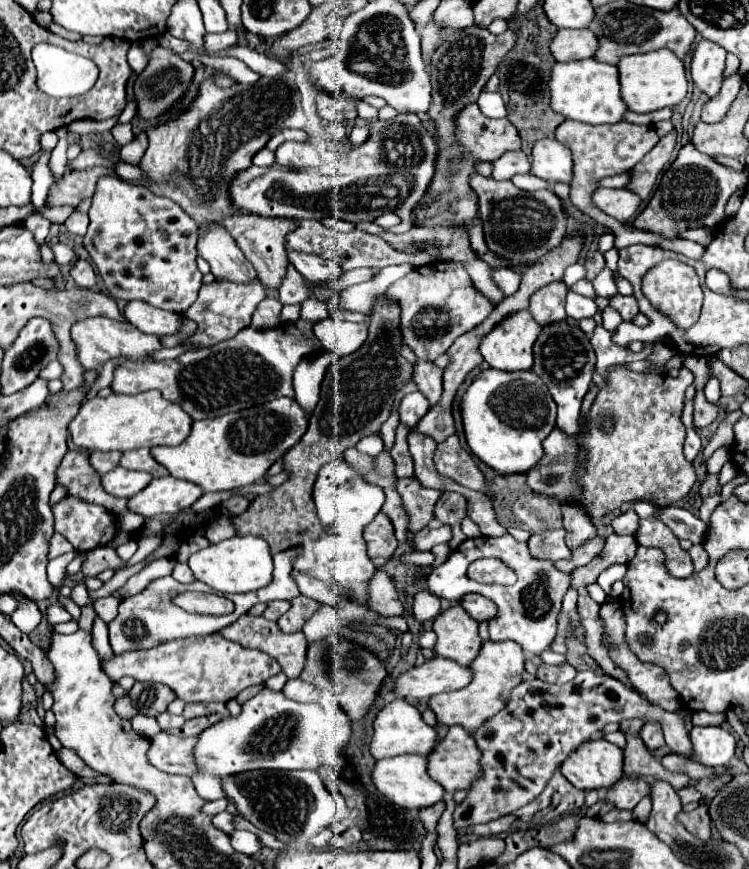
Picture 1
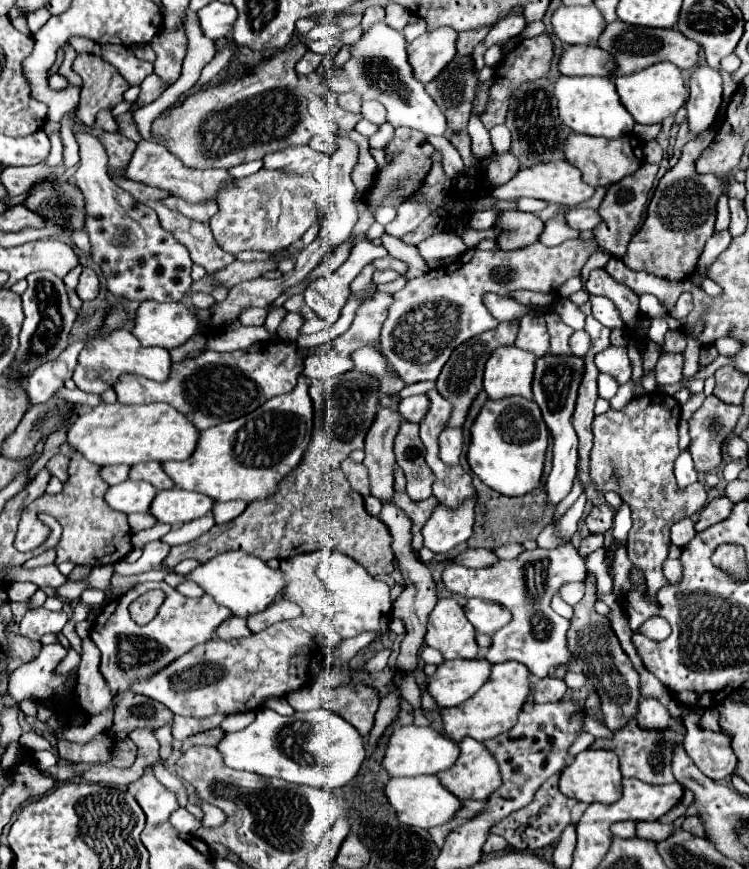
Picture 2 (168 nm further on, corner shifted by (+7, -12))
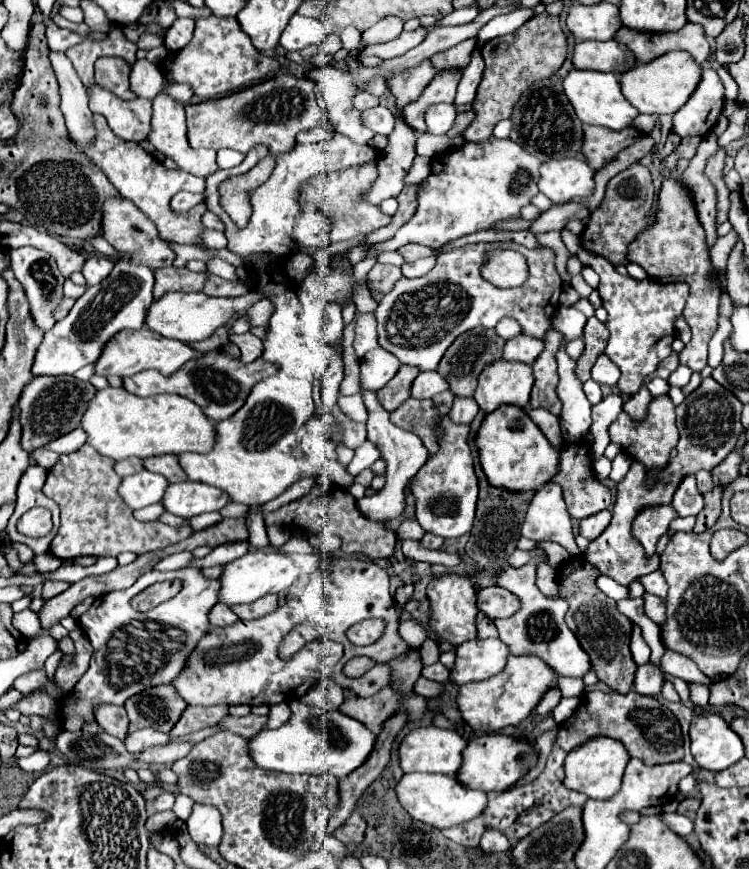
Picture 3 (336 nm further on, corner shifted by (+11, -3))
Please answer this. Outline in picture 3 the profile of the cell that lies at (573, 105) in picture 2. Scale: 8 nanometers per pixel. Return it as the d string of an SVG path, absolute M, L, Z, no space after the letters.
M573 69L563 79L563 89L565 89L565 95L571 101L577 117L587 125L603 125L603 127L619 131L623 127L629 127L631 121L639 115L639 111L635 107L631 107L631 103L623 97L619 81L613 73Z

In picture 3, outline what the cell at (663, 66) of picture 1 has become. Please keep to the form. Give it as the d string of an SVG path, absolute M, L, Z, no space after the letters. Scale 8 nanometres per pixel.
M671 51L667 55L661 55L653 59L651 63L635 65L633 69L625 71L621 75L621 91L625 99L639 111L639 113L677 113L681 105L689 99L689 95L695 91L695 85L699 83L701 67L691 59L685 51Z

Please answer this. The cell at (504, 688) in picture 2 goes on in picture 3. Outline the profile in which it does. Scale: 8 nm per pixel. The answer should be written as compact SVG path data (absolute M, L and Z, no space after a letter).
M515 657L507 659L507 667L481 683L471 683L469 687L459 687L457 707L463 721L473 731L497 733L503 727L515 727L527 719L533 707L539 703L541 695L553 687L557 675L539 657Z

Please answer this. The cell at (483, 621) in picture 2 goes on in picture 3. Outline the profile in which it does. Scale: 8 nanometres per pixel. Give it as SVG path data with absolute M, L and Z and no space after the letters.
M487 587L477 591L477 609L489 619L503 619L519 609L519 599L513 593L507 593L507 589Z

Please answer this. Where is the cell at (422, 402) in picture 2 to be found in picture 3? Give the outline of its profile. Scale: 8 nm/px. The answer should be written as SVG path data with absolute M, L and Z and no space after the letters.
M437 371L431 373L419 373L417 379L411 385L411 397L415 399L431 399L433 395L441 393L447 389L447 383L443 381L443 377L439 377Z

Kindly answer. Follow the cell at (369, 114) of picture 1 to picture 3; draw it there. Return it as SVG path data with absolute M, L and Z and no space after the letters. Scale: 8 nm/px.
M377 105L373 109L363 111L361 113L361 121L363 121L365 127L373 129L375 133L383 133L383 135L389 135L393 125L395 125L393 113L387 107L383 107L383 105Z

